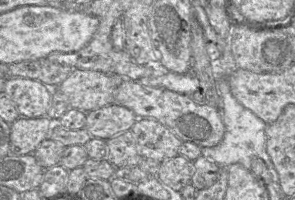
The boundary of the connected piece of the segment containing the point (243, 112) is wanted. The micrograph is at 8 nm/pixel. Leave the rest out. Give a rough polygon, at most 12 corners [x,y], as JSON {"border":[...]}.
{"border":[[228,79],[219,80],[223,140],[201,156],[251,170],[261,158],[274,182],[266,149],[268,124],[241,105]]}

